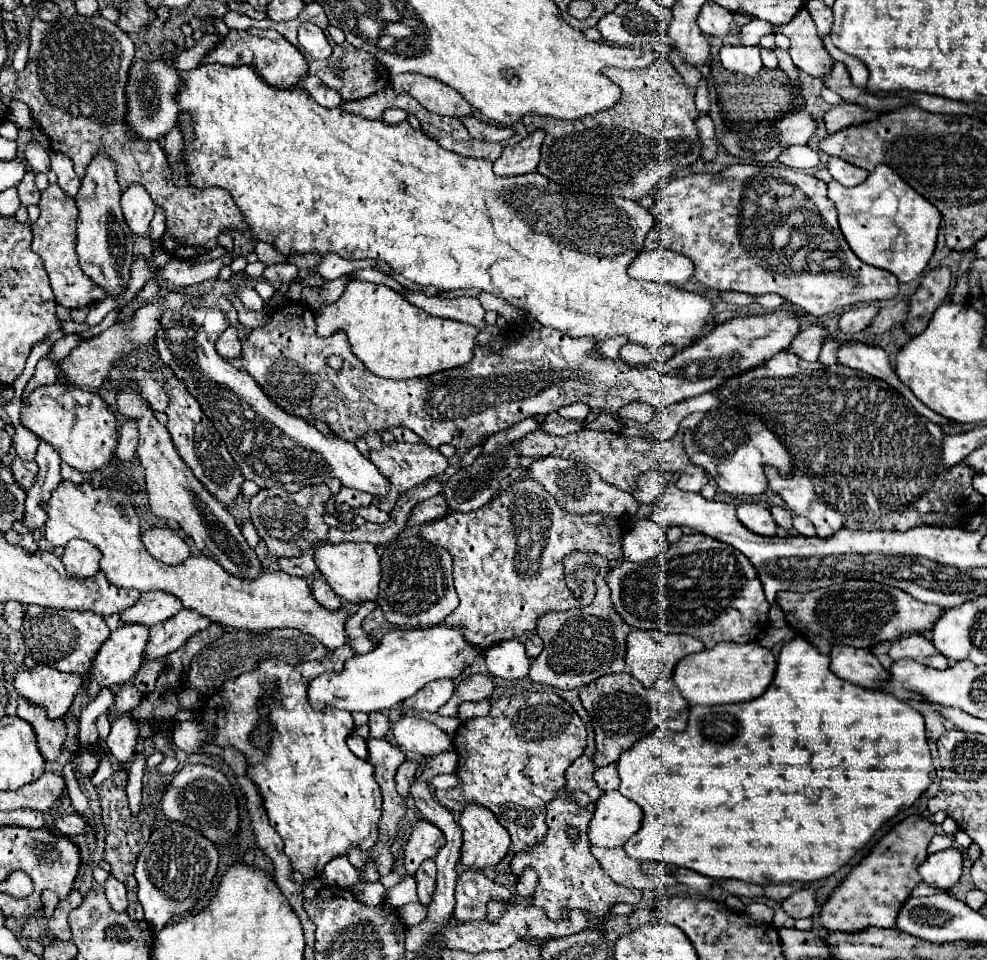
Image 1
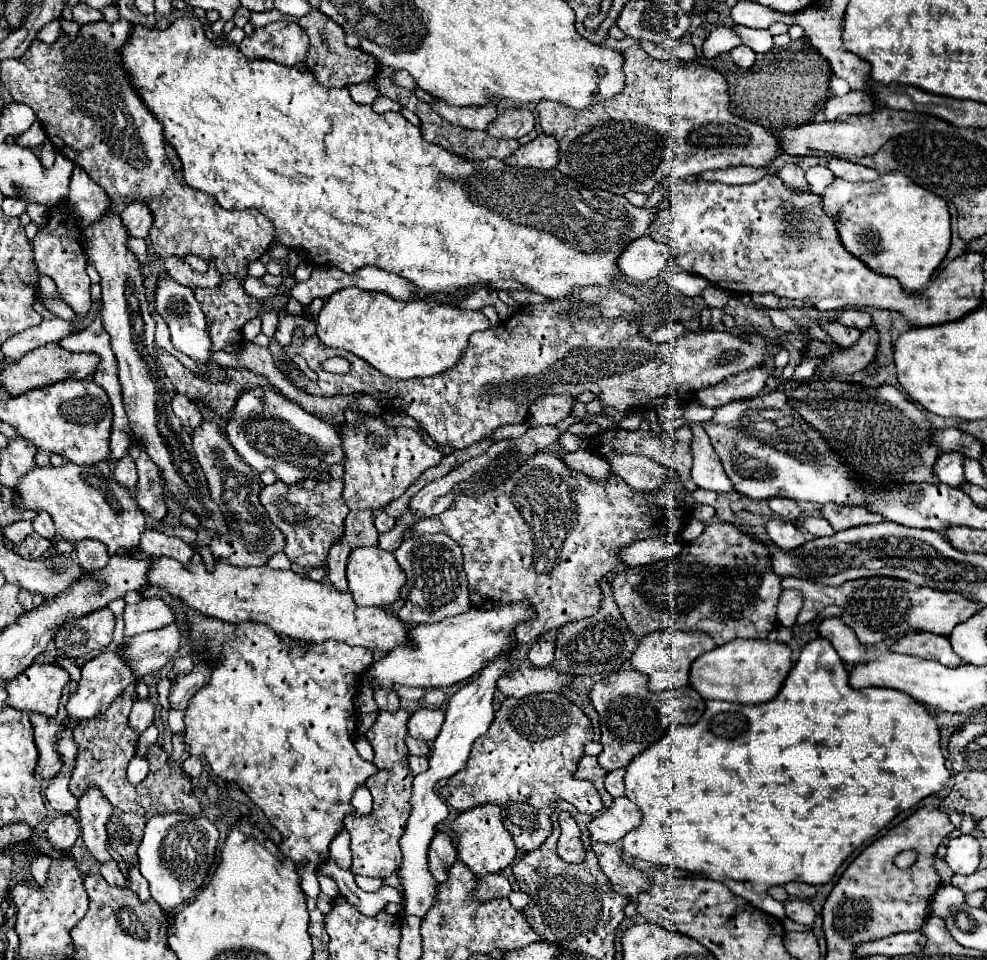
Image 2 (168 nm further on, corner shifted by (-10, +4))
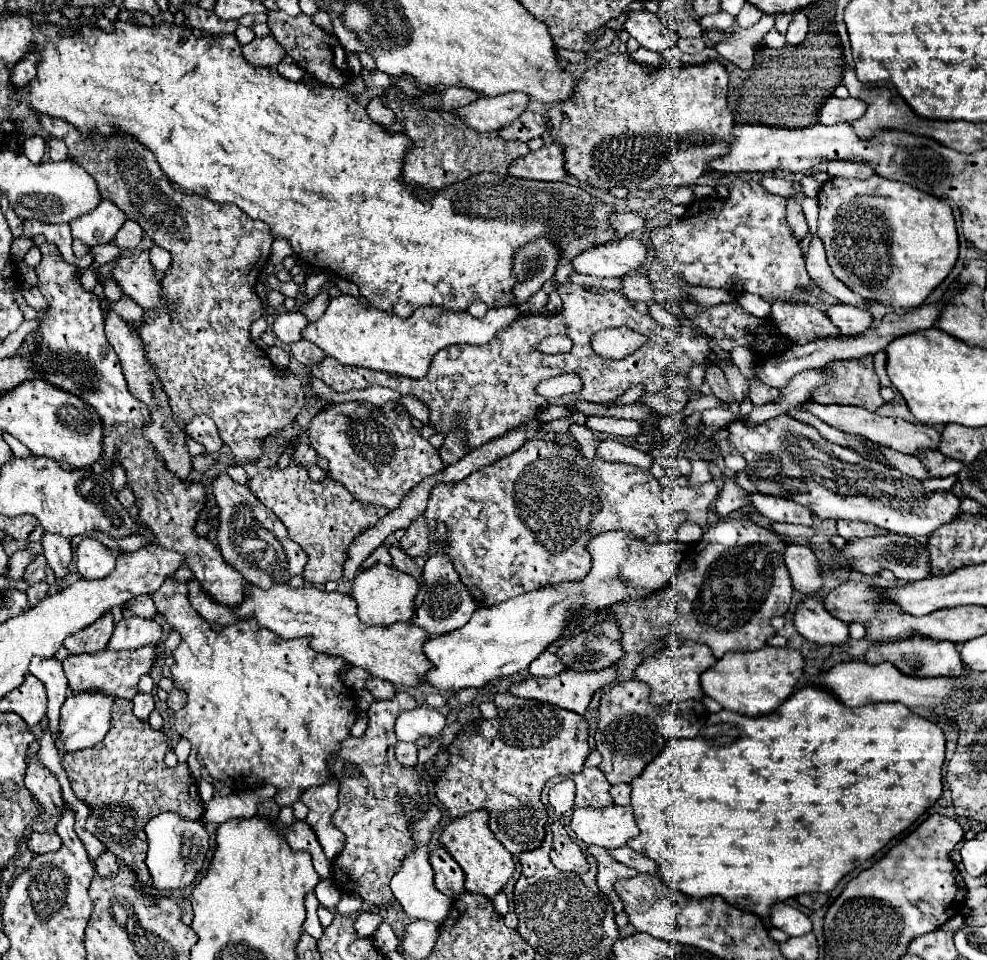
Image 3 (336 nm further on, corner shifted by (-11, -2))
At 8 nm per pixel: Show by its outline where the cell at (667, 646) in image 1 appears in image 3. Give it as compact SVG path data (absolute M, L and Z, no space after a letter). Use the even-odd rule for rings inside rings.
M664 645L662 651L658 649L654 655L644 659L636 667L636 677L650 685L650 701L652 705L664 705L670 701L688 701L688 699L702 699L702 687L700 687L700 673L706 671L716 663L716 657L712 655L712 649L708 645L692 645L692 647L668 647Z

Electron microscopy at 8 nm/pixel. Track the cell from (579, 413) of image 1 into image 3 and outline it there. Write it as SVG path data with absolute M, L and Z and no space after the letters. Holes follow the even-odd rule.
M588 415L586 417L586 427L592 431L600 431L612 437L634 437L642 433L640 423L634 420L616 419L616 417L596 417Z

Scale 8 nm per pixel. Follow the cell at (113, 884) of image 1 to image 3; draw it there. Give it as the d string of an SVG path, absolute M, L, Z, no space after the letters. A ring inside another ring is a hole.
M106 851L94 863L96 863L96 871L98 871L100 877L112 877L112 875L118 873L118 861L116 861L116 857L110 851Z

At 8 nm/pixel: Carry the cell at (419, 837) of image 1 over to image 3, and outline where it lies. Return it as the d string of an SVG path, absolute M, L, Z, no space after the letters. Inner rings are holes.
M440 845L432 851L430 863L434 869L434 885L440 893L454 899L456 893L462 893L464 889L464 873L456 861L452 861L450 853Z

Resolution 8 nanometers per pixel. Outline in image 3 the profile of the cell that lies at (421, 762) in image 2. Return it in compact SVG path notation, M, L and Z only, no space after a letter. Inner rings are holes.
M398 741L396 759L404 767L416 767L418 765L418 747L416 747L416 743L402 743L402 741Z

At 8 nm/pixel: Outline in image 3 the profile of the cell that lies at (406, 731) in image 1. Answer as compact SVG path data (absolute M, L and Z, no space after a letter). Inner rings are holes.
M416 707L412 711L400 713L396 721L396 737L400 741L418 741L420 737L438 737L446 725L440 711L428 707Z

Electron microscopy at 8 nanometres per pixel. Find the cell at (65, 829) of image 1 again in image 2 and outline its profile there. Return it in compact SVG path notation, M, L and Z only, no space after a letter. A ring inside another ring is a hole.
M59 815L47 827L47 843L53 851L69 851L79 837L79 823L71 815Z

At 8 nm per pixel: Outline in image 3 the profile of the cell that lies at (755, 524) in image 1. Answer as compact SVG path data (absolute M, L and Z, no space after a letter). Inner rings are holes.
M788 543L784 549L784 561L786 561L790 579L796 591L812 593L824 585L816 555L810 547L800 545L800 543Z

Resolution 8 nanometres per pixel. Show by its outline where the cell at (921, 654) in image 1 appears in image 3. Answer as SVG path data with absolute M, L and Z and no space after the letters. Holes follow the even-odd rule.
M914 635L904 641L888 641L888 643L874 643L866 651L866 663L882 663L890 661L894 663L902 673L914 675L914 677L960 677L964 663L960 661L960 655L956 651L956 645L950 641L934 641L928 637Z

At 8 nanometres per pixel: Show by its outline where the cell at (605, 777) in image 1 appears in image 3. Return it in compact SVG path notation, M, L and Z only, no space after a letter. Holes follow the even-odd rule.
M612 785L610 795L616 805L630 805L630 785Z

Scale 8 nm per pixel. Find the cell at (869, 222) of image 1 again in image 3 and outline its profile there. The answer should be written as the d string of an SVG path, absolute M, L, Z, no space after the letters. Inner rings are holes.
M872 175L866 181L860 181L860 179L828 179L824 183L822 191L818 193L818 207L820 207L820 217L818 217L818 233L816 235L822 239L822 243L826 247L828 265L832 267L832 273L846 287L850 287L854 293L862 295L866 301L880 301L880 303L886 303L886 305L892 305L892 307L918 307L928 297L928 293L946 279L946 275L952 271L952 267L956 263L958 233L956 233L956 227L954 227L954 217L952 217L950 205L942 203L940 199L936 199L936 197L932 197L932 195L920 191L920 189L914 189L912 185L904 185L902 181L888 181L888 179L882 179L878 175Z

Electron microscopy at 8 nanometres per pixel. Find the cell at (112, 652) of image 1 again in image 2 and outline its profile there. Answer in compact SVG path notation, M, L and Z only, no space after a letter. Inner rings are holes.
M119 649L115 651L107 651L95 659L91 659L89 663L85 663L85 667L81 669L81 679L77 681L77 691L69 693L67 699L67 715L71 719L85 721L85 719L95 719L101 717L109 705L125 691L127 685L131 685L135 681L135 675L131 675L131 669L127 667L127 663L123 663L123 657L119 655Z

